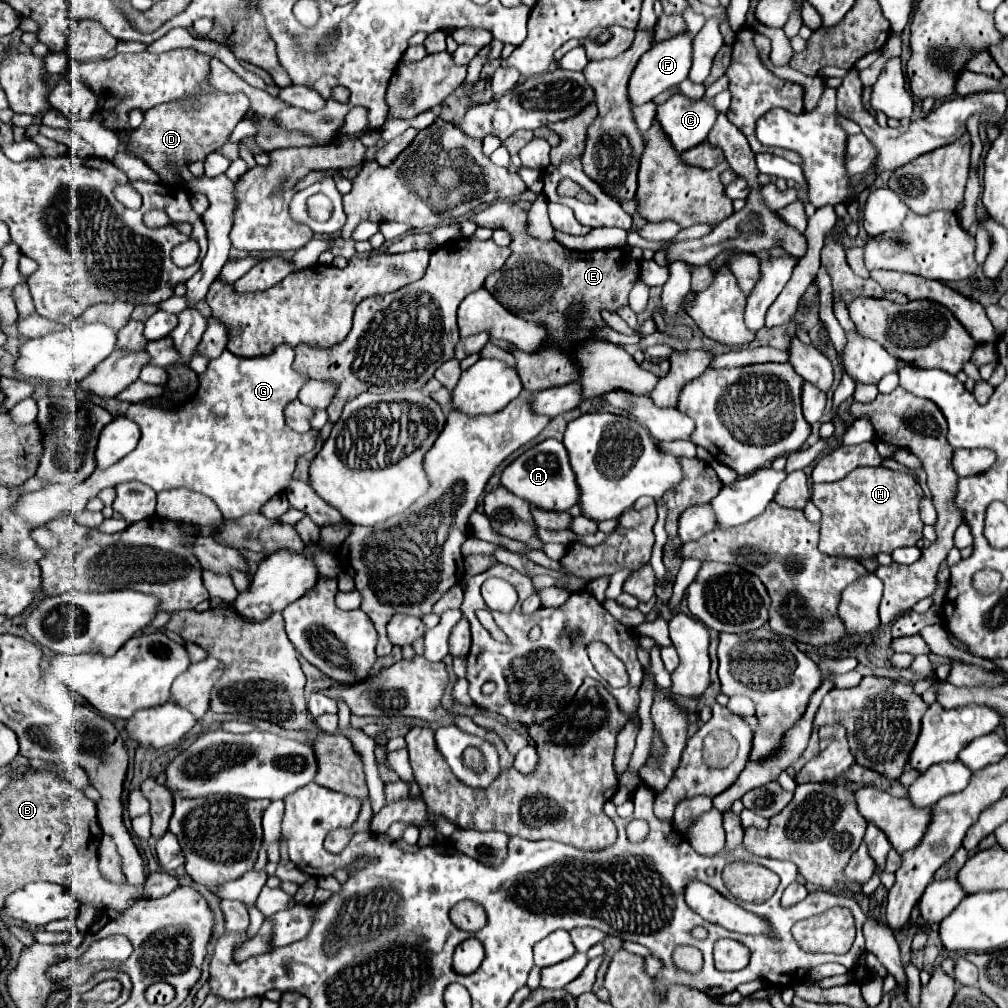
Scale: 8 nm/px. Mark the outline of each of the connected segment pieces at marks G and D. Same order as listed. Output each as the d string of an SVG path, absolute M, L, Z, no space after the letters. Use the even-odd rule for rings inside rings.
M287 344L277 346L273 353L255 358L242 358L225 350L219 358L211 360L207 372L199 376L199 390L195 396L183 404L179 410L147 408L139 402L131 404L127 418L135 420L141 428L141 440L137 448L119 460L117 464L95 470L81 484L69 486L65 490L65 510L81 512L85 510L85 500L97 496L99 490L115 486L115 480L139 480L151 486L155 492L171 488L187 488L215 500L225 518L237 520L245 514L259 514L263 504L267 504L275 494L283 492L295 470L295 460L313 450L317 430L297 434L285 424L283 408L293 400L293 378L309 378L307 374L293 370L293 348Z
M205 78L203 84L199 84L197 98L189 102L179 104L159 104L151 108L145 114L143 124L137 130L129 130L129 140L137 146L133 152L141 156L155 172L159 174L161 182L173 184L175 174L167 168L167 162L175 164L191 164L197 160L205 160L207 154L219 150L235 130L237 122L247 114L251 108L247 96L243 94L227 94L215 90L215 86Z

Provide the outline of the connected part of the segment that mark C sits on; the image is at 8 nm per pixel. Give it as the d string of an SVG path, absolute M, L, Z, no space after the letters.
M681 92L657 108L657 120L679 152L705 142L717 116L717 108L707 98L693 100Z

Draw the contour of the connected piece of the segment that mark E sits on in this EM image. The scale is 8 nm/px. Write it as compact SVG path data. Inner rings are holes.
M495 202L469 220L485 228L507 228L513 238L507 264L487 276L485 290L511 314L547 328L545 342L537 352L527 354L519 348L513 350L523 388L537 392L579 380L579 364L575 364L573 358L575 346L595 340L597 336L593 330L607 326L601 318L603 310L617 312L621 306L629 304L627 298L639 280L641 264L621 248L573 252L557 242L541 242L527 232L527 212L515 202Z

